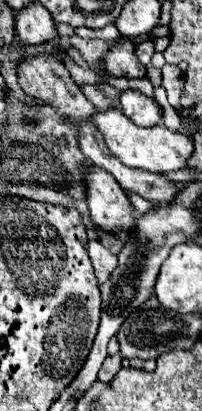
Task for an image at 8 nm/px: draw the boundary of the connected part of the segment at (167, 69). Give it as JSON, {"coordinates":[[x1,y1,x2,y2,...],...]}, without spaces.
{"coordinates":[[164,65,162,67,162,87,166,89,166,95,168,95,168,101,170,105,176,109,176,111,182,111,182,105,180,105,180,93,184,89,184,79,182,79,182,71,174,65]]}

